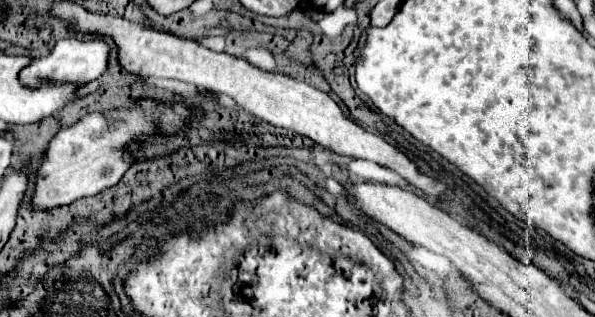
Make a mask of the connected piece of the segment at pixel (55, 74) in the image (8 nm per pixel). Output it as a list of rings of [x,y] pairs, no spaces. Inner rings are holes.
[[[71,37],[71,39],[59,41],[49,51],[49,55],[37,57],[31,61],[31,65],[23,67],[19,71],[19,81],[23,81],[29,89],[35,89],[35,85],[43,85],[43,81],[63,81],[63,83],[71,81],[73,85],[87,85],[105,73],[107,53],[109,53],[109,47],[101,39],[85,41],[85,39]]]

